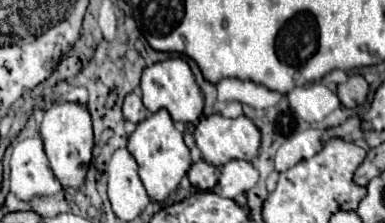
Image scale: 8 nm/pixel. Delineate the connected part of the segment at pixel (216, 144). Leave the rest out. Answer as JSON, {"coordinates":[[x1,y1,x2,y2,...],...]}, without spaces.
{"coordinates":[[218,113,202,117,200,123,196,125,194,139,196,139,196,145,198,145,200,153,202,153,202,159,216,165,216,167,222,167,224,163,228,163,232,159,250,161,258,153,258,147,260,147,260,131,244,115,240,115,236,119,226,119,222,115,218,115]]}

